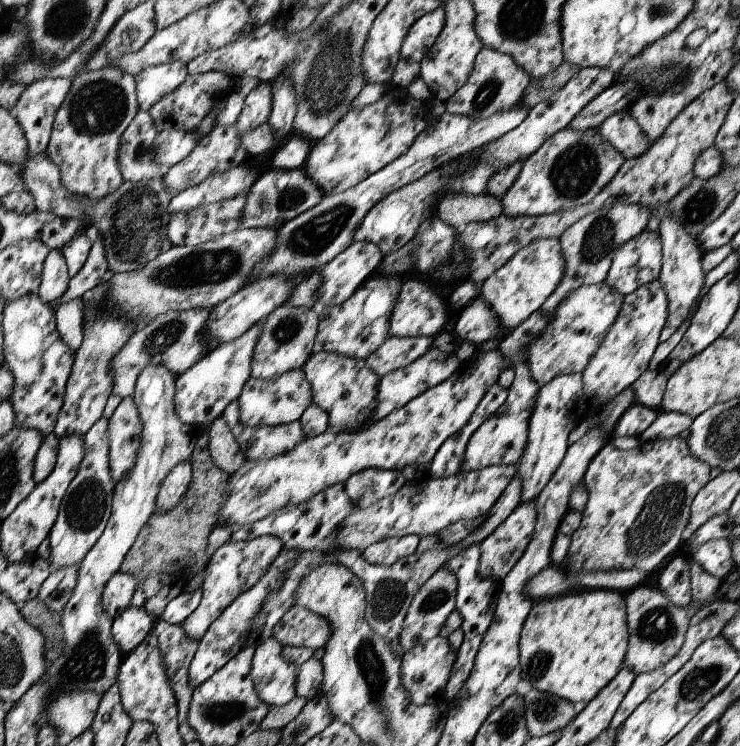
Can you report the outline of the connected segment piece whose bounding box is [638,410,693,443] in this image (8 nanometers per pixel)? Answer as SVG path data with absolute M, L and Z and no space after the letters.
M660 410L658 418L638 438L643 443L678 436L688 430L692 422L691 416Z

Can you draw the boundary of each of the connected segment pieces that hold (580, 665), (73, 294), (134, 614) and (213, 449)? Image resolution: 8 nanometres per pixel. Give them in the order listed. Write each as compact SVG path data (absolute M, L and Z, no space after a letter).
M587 589L584 592L578 592L578 594L568 594L566 592L563 595L554 596L554 598L540 600L538 604L532 605L526 617L526 622L522 626L519 642L519 661L522 667L522 678L530 682L533 689L559 696L564 700L568 700L568 702L572 702L572 704L576 704L576 702L589 703L616 676L620 666L624 664L624 658L626 658L626 652L628 652L628 637L625 593L623 592L610 589Z
M98 236L90 249L88 260L76 276L71 277L69 288L60 298L62 302L70 302L76 298L83 298L88 290L102 283L109 275L109 266L106 258L105 244L102 236Z
M134 605L126 608L120 618L113 619L113 637L120 645L123 655L130 654L146 640L152 633L155 621L144 608L136 608Z
M216 417L216 420L209 424L208 432L209 451L214 464L229 475L234 474L246 462L246 456L236 442L232 430L228 428L226 418Z

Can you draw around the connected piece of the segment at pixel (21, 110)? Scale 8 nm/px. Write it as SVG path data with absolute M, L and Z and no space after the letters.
M58 77L38 80L26 87L25 92L18 99L18 104L10 110L22 127L28 140L29 152L33 156L38 156L47 150L50 136L53 134L53 124L56 122L57 112L68 98L72 86L73 79L71 78Z

